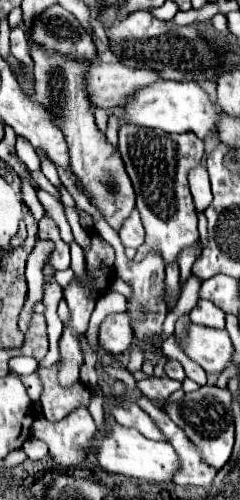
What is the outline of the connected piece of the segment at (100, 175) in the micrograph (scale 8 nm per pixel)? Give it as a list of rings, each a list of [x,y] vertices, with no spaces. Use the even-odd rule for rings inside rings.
[[[32,46],[30,56],[34,60],[34,78],[36,78],[36,102],[42,104],[54,116],[54,122],[64,130],[68,150],[70,150],[70,166],[78,176],[86,192],[90,194],[90,202],[104,214],[108,224],[118,230],[120,224],[134,210],[134,188],[124,170],[122,158],[118,152],[106,142],[106,138],[98,132],[94,124],[94,116],[90,112],[90,102],[84,92],[84,74],[90,64],[66,60],[62,56],[46,56],[40,48]]]

